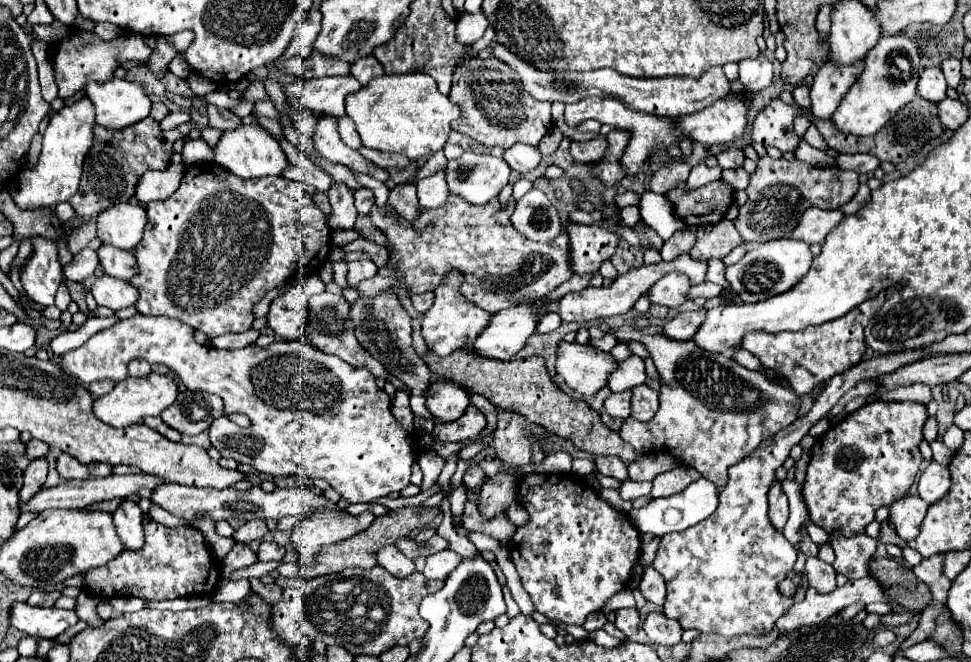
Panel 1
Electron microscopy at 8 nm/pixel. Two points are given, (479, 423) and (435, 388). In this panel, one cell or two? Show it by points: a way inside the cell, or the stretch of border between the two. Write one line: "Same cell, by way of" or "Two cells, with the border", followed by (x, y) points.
Two cells, with the border (436, 423), (451, 423), (452, 421), (456, 421), (456, 419), (459, 419), (465, 413), (465, 410), (471, 404)

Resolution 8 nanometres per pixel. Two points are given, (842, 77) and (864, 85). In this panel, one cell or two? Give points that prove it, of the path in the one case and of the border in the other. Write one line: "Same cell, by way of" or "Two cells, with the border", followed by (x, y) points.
Two cells, with the border (830, 119), (832, 113), (836, 111), (840, 101), (842, 101), (847, 93), (849, 86), (852, 86), (858, 75), (860, 75), (864, 66), (864, 58)

